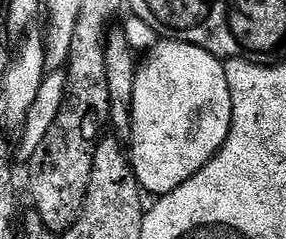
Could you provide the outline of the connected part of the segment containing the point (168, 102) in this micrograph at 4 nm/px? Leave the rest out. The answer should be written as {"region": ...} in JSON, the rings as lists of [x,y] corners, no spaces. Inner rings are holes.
{"region":[[[179,39],[160,41],[145,52],[136,73],[136,93],[132,93],[132,137],[128,141],[128,154],[138,186],[147,196],[172,193],[172,189],[184,185],[188,177],[200,173],[224,145],[231,125],[232,93],[228,89],[223,60]]]}

